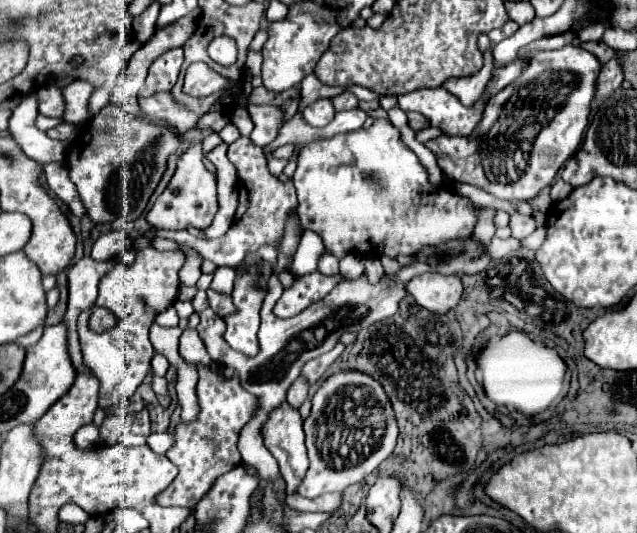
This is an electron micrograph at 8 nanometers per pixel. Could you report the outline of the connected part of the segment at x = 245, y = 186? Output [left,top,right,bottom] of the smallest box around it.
[160,136,298,266]

